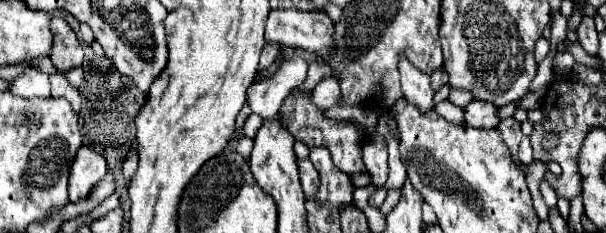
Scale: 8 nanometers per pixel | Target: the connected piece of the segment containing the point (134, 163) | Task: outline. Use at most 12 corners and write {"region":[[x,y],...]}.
{"region":[[128,152],[122,174],[130,180],[138,168],[136,152]]}

